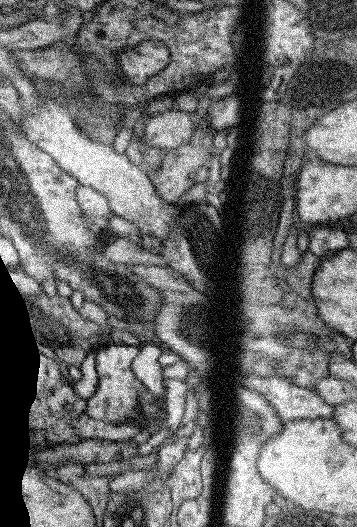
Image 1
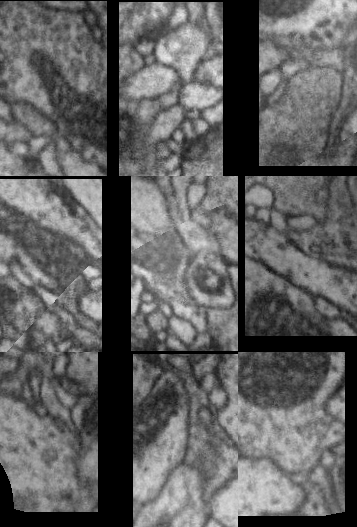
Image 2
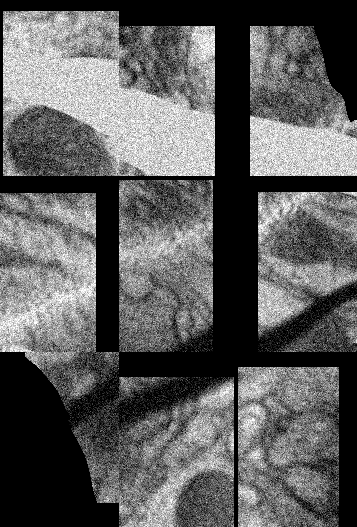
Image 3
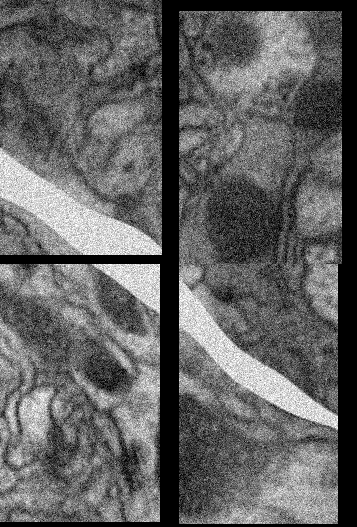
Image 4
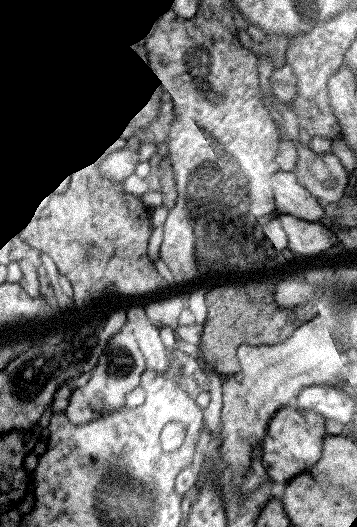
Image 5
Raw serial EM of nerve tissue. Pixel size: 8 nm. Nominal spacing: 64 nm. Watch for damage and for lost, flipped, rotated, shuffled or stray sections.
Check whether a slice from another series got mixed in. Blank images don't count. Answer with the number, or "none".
none

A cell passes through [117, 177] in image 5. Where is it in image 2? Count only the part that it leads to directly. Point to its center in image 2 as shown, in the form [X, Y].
[11, 132]

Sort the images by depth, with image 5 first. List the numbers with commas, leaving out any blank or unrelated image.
5, 3, 2, 4, 1

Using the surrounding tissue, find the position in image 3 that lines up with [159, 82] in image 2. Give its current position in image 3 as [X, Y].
[252, 383]

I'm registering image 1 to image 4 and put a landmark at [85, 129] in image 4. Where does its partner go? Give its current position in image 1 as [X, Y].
[146, 136]

